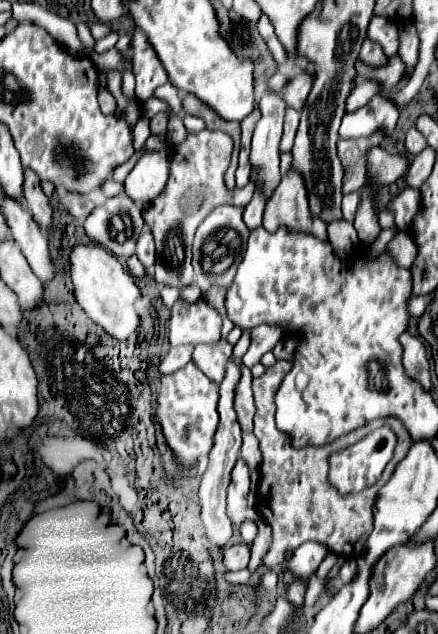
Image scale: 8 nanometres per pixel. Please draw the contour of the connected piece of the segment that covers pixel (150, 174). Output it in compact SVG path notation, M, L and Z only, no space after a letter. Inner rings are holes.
M164 148L160 152L146 152L134 166L134 170L126 176L124 186L126 194L140 204L142 208L158 198L168 182L168 162L172 158L172 150Z

